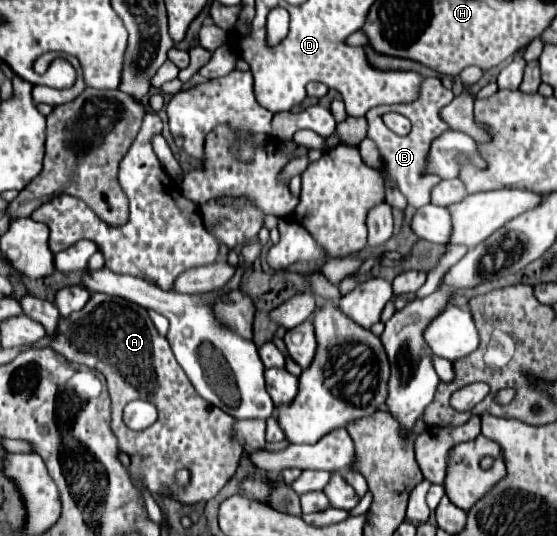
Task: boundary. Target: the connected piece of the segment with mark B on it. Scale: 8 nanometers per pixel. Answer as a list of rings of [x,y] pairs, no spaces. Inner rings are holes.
[[[428,77],[422,85],[422,93],[418,97],[418,101],[410,103],[410,105],[384,105],[384,107],[374,107],[366,113],[366,119],[368,119],[368,139],[372,139],[382,155],[382,161],[384,161],[384,169],[388,171],[390,179],[394,181],[394,185],[400,189],[400,193],[408,199],[408,205],[412,205],[414,209],[420,209],[424,205],[430,203],[430,195],[432,195],[432,189],[440,183],[440,177],[438,175],[432,175],[432,173],[426,173],[424,175],[424,169],[428,165],[428,155],[430,155],[430,145],[436,137],[440,137],[442,133],[450,131],[450,125],[442,121],[440,117],[440,109],[446,107],[450,101],[452,101],[454,93],[452,89],[446,89],[439,77]],[[384,113],[402,113],[406,115],[410,121],[412,121],[412,131],[408,135],[396,135],[394,131],[390,131],[384,121],[382,121],[382,115]]]

